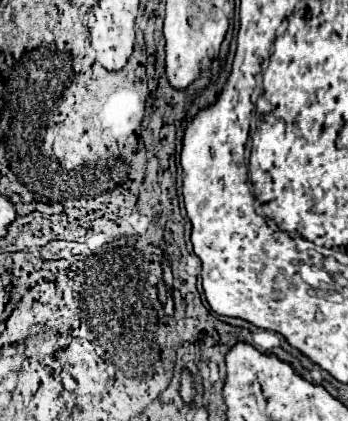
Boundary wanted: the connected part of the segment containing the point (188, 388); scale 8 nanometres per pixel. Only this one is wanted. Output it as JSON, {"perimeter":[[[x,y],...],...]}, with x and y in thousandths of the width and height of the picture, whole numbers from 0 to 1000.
{"perimeter":[[[529,881],[529,891],[523,891],[523,924],[517,924],[517,933],[523,933],[523,948],[534,957],[546,957],[552,938],[557,938],[557,900],[546,895],[540,881]]]}

